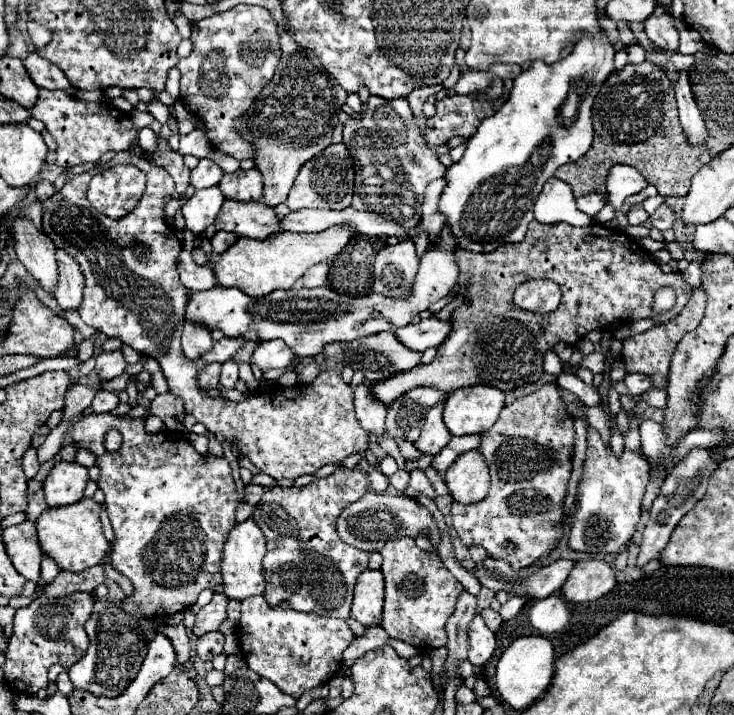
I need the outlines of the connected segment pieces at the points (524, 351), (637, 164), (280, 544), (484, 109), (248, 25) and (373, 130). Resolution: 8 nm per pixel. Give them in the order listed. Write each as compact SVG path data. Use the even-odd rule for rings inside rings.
M538 221L530 223L528 239L524 245L508 243L508 247L498 247L492 253L484 255L472 255L464 249L454 251L456 265L460 269L458 283L452 287L450 295L462 297L462 303L452 311L452 331L444 339L444 343L438 347L438 353L432 363L416 365L410 371L402 371L400 375L392 375L388 379L376 381L370 385L370 393L384 403L386 407L394 403L398 397L402 397L406 391L416 387L434 387L438 391L452 393L460 387L472 387L472 385L490 385L496 389L502 389L504 393L532 385L544 375L544 353L554 349L556 343L568 343L576 345L584 335L592 329L608 331L614 323L614 327L620 327L630 321L640 319L652 319L656 323L668 323L674 319L684 305L688 303L692 289L684 283L680 273L662 273L660 265L654 263L652 255L644 251L632 237L622 233L620 229L604 227L604 225L592 225L592 227L572 227L568 223L556 223L556 225L542 225ZM516 275L524 275L526 279L550 279L554 281L562 291L562 301L558 309L552 313L532 313L522 311L514 305L514 289L516 289ZM660 287L672 287L676 291L676 305L666 313L654 313L652 311L652 297Z
M650 61L626 65L624 69L614 71L604 81L592 105L594 143L590 151L578 161L558 167L556 177L564 179L578 197L594 191L606 193L604 175L608 173L608 167L614 163L624 163L638 169L648 183L654 183L660 195L686 195L692 175L712 157L706 147L700 151L696 151L696 147L688 147L684 131L678 123L672 87L674 85L666 73Z
M334 471L304 487L270 487L254 507L254 521L266 537L268 553L264 573L268 587L264 597L270 605L286 601L296 611L314 611L326 617L348 619L356 579L368 569L368 555L346 545L336 535L336 517L344 505L368 491L368 477L362 471Z
M496 79L492 83L492 87L484 93L470 93L470 95L448 95L440 101L436 101L436 115L430 117L426 121L426 129L424 129L424 137L430 145L438 147L438 145L444 145L448 143L452 137L460 135L464 139L472 137L476 133L476 127L480 125L482 119L490 117L494 113L494 107L492 107L492 97L490 95L500 95L502 93L502 79Z
M236 5L234 9L194 23L190 39L194 43L192 53L176 65L182 73L182 103L204 121L214 149L220 149L238 161L254 157L254 145L236 131L234 121L248 113L276 71L280 59L278 25L264 7Z
M370 97L368 111L362 119L348 117L342 135L356 173L356 195L352 207L358 211L378 213L384 219L400 223L402 227L416 227L420 221L424 189L430 181L442 177L446 167L424 143L408 99Z

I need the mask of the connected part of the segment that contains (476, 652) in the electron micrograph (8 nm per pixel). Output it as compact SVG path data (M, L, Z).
M476 615L476 619L472 619L470 623L468 637L470 637L468 661L476 667L484 667L492 657L492 653L496 651L496 635L486 627L484 619Z

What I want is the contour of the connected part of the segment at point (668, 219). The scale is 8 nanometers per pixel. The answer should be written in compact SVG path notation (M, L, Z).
M662 203L654 213L652 213L652 227L660 229L660 231L666 231L666 229L672 229L674 227L674 221L676 221L676 213L672 211L672 207L668 203Z

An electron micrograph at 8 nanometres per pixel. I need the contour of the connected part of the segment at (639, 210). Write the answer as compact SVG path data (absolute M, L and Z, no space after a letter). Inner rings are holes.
M634 203L634 205L630 207L630 211L628 211L628 221L630 221L630 225L642 225L646 219L648 219L648 213L646 213L644 205L642 205L642 203Z

